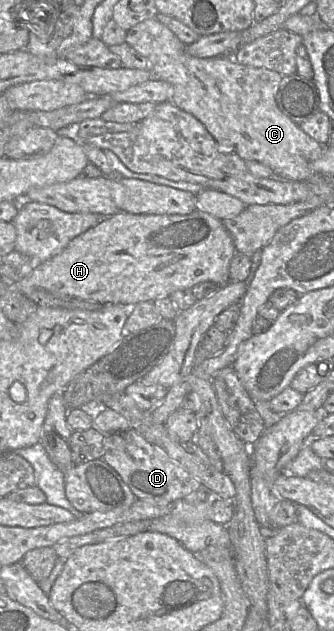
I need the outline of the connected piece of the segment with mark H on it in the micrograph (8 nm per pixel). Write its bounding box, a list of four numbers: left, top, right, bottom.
[16,210,236,307]

